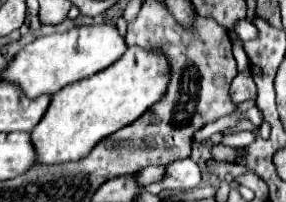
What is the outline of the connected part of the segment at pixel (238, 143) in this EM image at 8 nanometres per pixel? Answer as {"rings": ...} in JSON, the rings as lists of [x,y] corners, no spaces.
{"rings":[[[241,131],[241,133],[235,133],[235,135],[225,135],[221,143],[229,147],[246,147],[255,139],[256,135],[251,131]]]}

